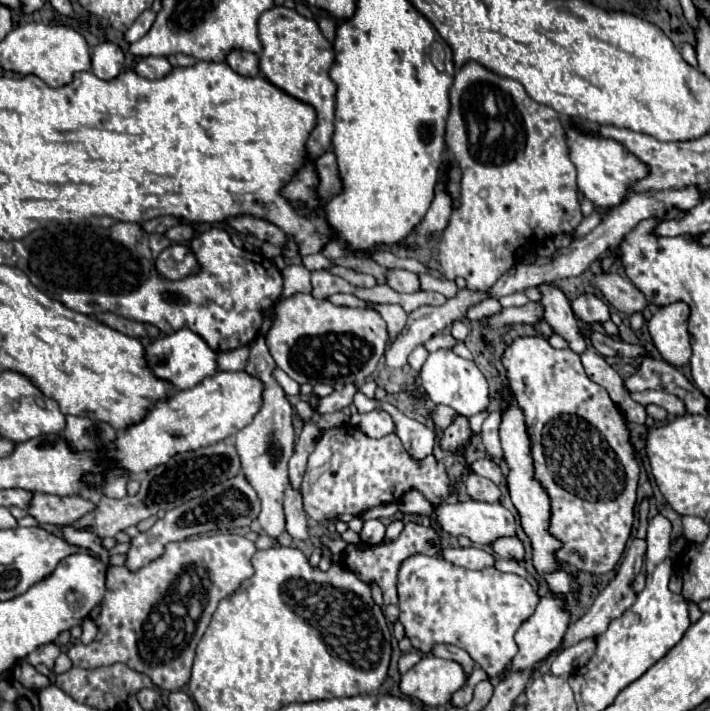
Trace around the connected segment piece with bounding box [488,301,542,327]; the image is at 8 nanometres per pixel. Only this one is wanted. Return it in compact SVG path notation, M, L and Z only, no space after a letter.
M530 301L524 307L510 307L510 309L502 309L502 313L492 315L488 319L490 327L500 327L500 325L508 325L508 323L536 323L542 317L542 307L534 301Z

